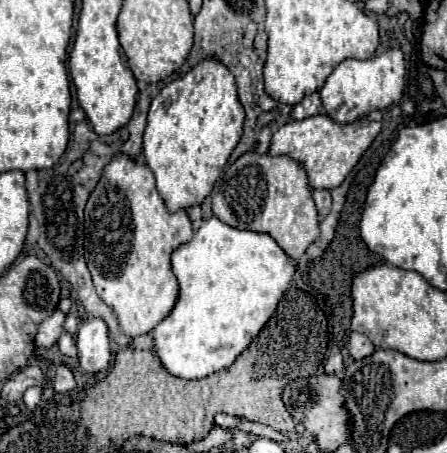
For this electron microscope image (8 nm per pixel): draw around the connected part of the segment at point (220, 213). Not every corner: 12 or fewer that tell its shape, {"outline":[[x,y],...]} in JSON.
{"outline":[[253,151],[223,173],[211,209],[271,235],[291,261],[319,237],[307,175]]}

